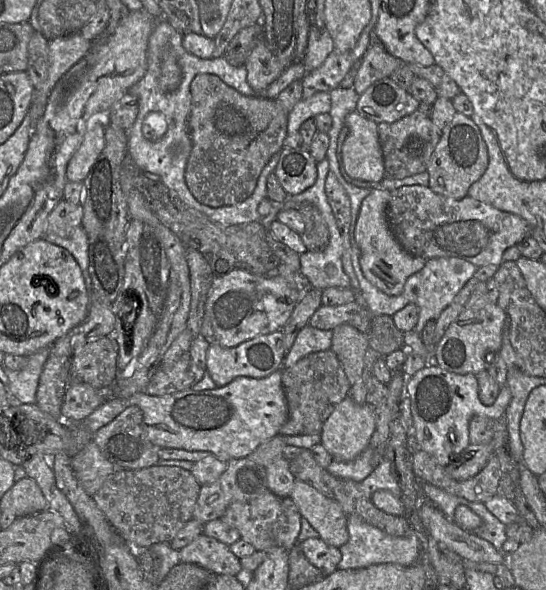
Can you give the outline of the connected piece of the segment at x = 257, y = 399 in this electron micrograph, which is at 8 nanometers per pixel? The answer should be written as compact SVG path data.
M278 369L275 372L271 373L269 376L264 378L250 378L250 377L237 377L229 384L221 387L217 387L209 390L195 391L193 389L188 389L174 394L165 395L165 396L152 396L148 395L145 392L137 392L134 395L128 398L118 398L118 397L108 397L105 402L99 406L93 413L91 413L87 418L85 418L81 423L94 435L100 428L107 425L113 421L120 413L122 413L126 408L131 405L138 406L143 412L143 421L145 424L145 431L148 436L148 439L155 445L160 448L177 448L188 451L209 451L213 456L217 457L220 460L229 462L232 459L245 458L250 455L256 448L261 444L271 439L275 435L279 434L279 429L285 423L288 416L288 406L286 403L286 398L284 395L282 387L282 372L283 369Z

